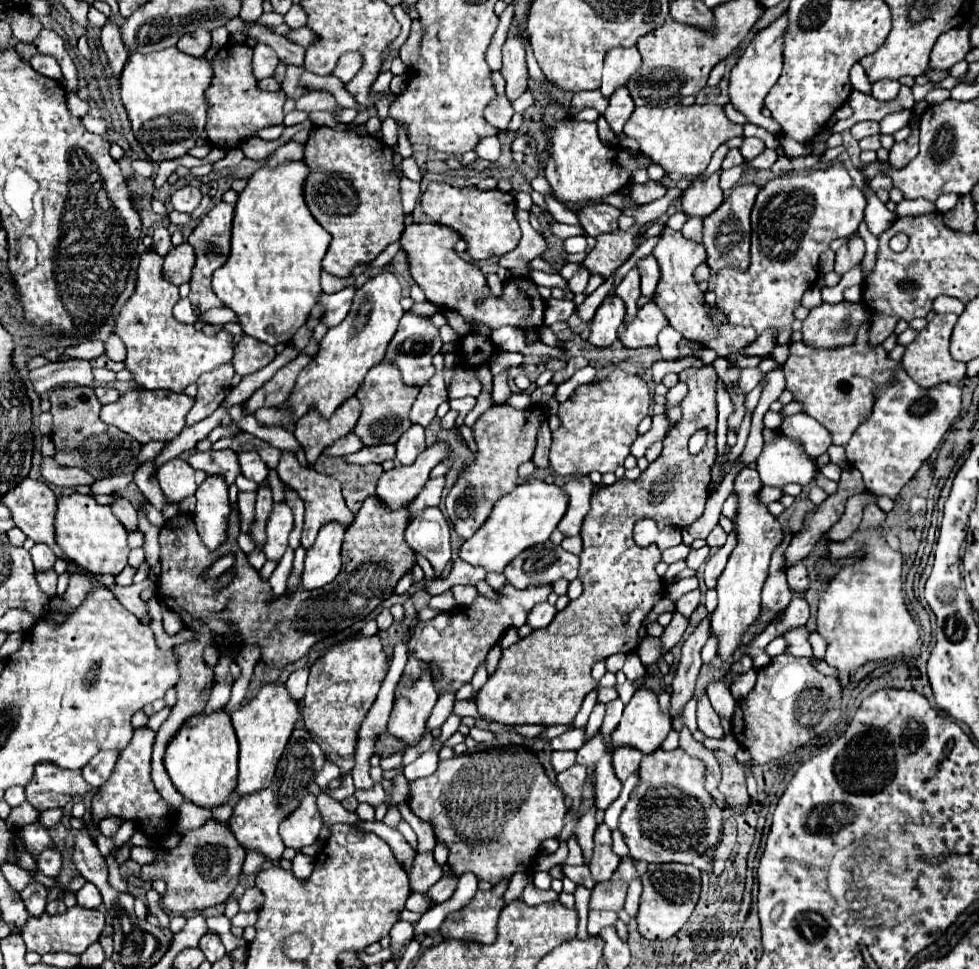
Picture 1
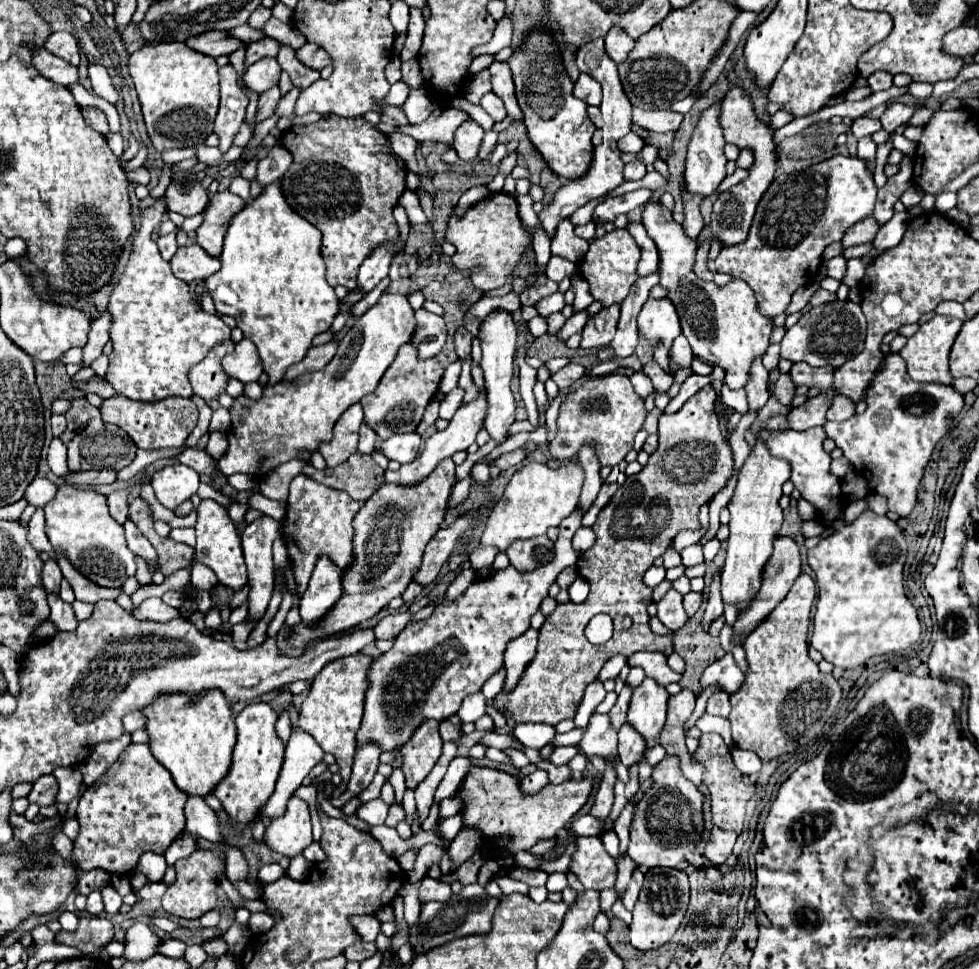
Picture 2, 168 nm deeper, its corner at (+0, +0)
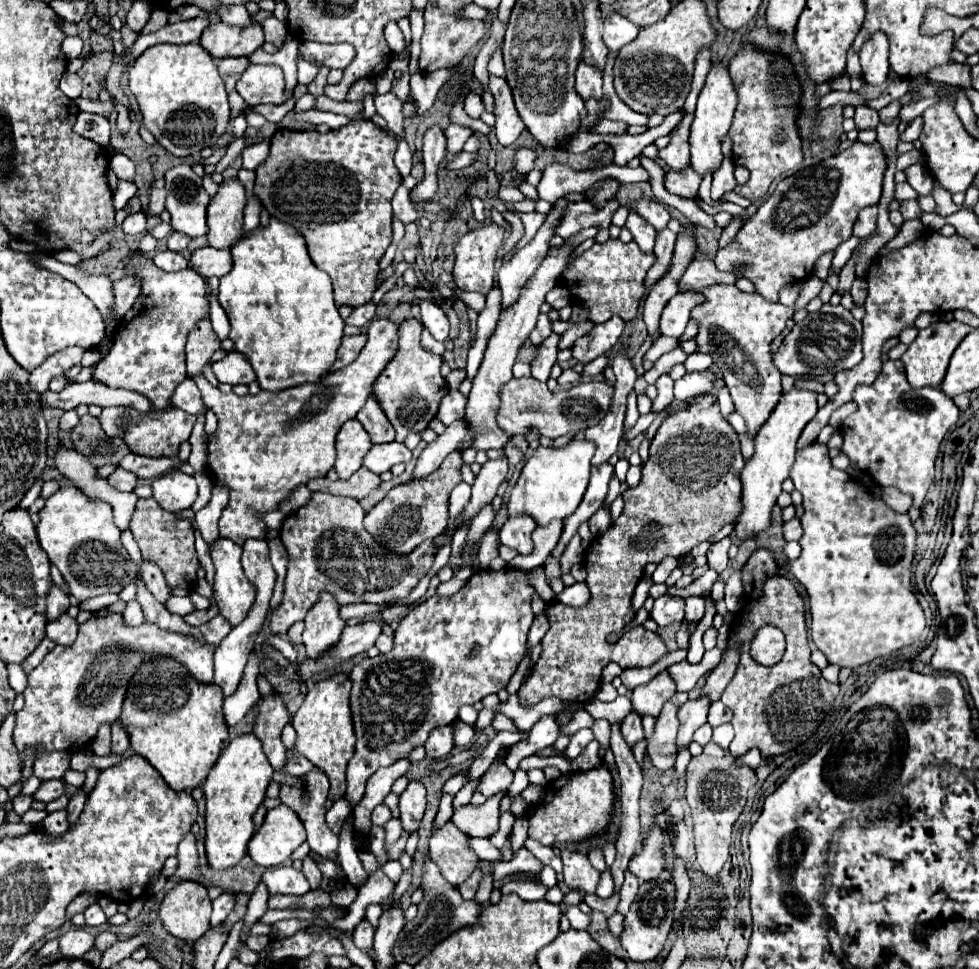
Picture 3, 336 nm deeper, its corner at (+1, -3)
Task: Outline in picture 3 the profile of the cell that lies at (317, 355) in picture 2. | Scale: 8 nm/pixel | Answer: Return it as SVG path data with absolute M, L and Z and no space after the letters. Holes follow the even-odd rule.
M358 334L358 336L344 336L342 344L338 348L338 358L334 362L334 366L330 368L332 372L348 366L352 360L356 360L356 356L360 354L362 346L366 344L366 334Z

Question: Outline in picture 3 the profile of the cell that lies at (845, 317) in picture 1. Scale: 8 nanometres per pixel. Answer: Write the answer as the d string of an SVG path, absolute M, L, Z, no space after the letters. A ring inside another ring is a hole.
M826 304L820 312L808 314L796 324L784 338L782 346L774 356L774 364L782 374L832 374L846 368L854 368L862 360L862 322L852 316L844 306Z

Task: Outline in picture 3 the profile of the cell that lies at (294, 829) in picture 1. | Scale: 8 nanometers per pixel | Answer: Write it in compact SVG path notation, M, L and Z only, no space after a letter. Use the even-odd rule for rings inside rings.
M280 804L266 812L264 824L248 842L248 854L256 864L270 868L290 860L302 842L306 842L302 820L290 806Z

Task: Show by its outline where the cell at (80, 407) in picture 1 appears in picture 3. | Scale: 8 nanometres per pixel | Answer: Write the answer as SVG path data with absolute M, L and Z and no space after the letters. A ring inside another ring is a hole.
M90 414L82 416L80 422L70 430L70 440L72 448L94 466L118 466L120 460L130 452L124 440L106 436L98 418Z

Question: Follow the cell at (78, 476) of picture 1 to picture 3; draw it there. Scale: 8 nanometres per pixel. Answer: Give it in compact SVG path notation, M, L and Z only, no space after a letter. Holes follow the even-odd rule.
M120 466L106 480L108 480L108 484L112 488L118 488L120 492L132 492L134 486L136 486L136 474L132 474L132 472L128 472L128 470L120 468Z

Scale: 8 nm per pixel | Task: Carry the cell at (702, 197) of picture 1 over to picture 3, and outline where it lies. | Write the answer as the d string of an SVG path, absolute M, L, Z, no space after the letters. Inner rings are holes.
M712 64L708 78L706 78L706 86L702 88L702 92L698 96L696 114L694 114L694 122L690 128L690 164L696 174L706 176L708 172L712 174L714 170L718 170L722 166L724 154L720 150L720 142L728 134L734 110L736 110L736 92L734 92L730 74L724 66Z

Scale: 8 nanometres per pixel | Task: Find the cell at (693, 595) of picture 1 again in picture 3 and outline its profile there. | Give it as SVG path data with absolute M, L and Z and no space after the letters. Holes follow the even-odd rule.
M686 598L686 622L698 622L702 616L704 616L704 608L706 608L706 602L704 598Z

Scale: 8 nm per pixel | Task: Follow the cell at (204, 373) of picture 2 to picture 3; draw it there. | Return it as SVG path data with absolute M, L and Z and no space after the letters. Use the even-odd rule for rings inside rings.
M202 320L198 328L194 328L188 336L186 344L186 360L188 360L188 376L202 374L204 366L212 362L212 354L220 350L220 338L214 334L210 320Z

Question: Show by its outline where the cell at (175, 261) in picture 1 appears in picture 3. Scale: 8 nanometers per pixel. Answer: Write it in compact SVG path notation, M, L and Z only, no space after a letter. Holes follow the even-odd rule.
M210 246L200 248L200 250L192 252L190 268L196 270L204 278L212 278L212 276L220 278L220 276L228 274L232 268L230 250L214 250Z

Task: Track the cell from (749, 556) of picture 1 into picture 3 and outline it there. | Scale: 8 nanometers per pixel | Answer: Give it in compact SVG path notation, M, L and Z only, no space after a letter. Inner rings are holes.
M792 388L790 392L786 392L778 406L772 410L770 418L762 424L762 428L756 432L754 436L754 456L750 460L746 460L740 480L742 480L742 496L740 496L740 504L742 504L742 512L734 522L734 532L738 536L738 540L746 542L754 536L758 536L760 532L768 530L772 524L772 508L782 492L782 482L790 476L790 468L794 466L794 454L796 454L796 440L800 436L800 432L804 430L804 424L808 424L808 420L812 420L812 416L816 414L816 392L810 390L798 390Z

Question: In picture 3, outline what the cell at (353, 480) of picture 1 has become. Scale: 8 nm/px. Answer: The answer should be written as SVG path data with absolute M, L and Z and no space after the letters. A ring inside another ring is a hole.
M364 466L360 470L356 470L348 480L336 480L336 482L330 482L326 478L308 480L310 490L320 490L320 492L328 492L328 494L342 494L342 496L350 496L354 500L366 498L380 484L382 484L380 476L370 472Z

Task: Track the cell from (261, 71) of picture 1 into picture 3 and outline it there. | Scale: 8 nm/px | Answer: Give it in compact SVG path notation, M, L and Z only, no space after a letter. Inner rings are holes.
M252 64L240 76L236 90L248 106L256 104L282 104L284 102L284 76L282 68L274 64Z

